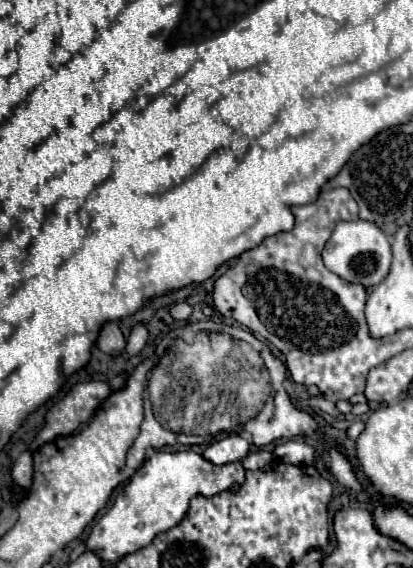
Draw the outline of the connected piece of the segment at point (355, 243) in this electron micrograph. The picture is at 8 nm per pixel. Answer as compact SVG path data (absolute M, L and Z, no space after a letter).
M339 221L331 239L323 249L323 263L329 271L337 273L349 283L361 283L365 287L379 285L389 273L391 247L385 233L371 221Z

